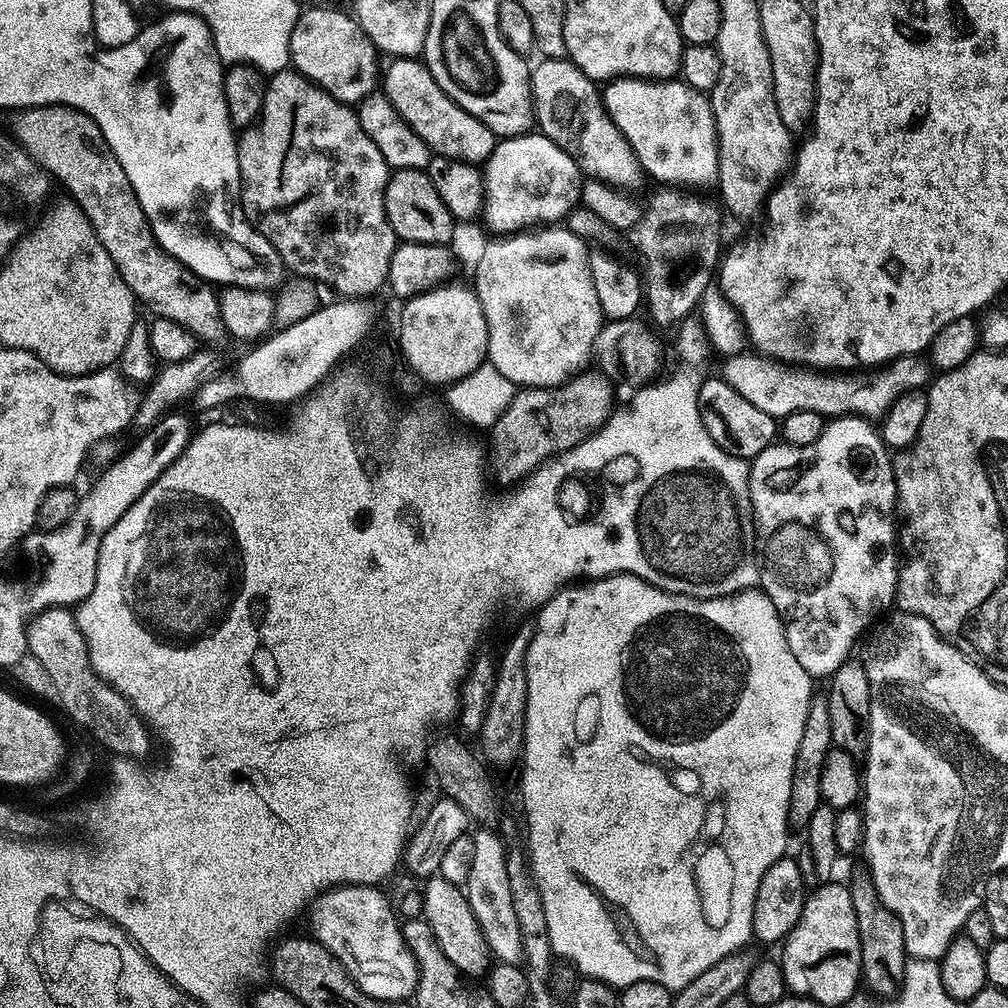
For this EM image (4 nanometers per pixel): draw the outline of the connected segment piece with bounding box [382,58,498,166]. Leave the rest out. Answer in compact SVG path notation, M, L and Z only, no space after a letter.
M396 58L382 72L382 91L412 130L432 153L467 164L483 165L496 148L498 138L474 114L462 110L434 82L430 70L419 59Z

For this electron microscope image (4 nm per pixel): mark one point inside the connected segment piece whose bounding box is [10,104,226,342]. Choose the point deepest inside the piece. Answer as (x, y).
(66, 143)

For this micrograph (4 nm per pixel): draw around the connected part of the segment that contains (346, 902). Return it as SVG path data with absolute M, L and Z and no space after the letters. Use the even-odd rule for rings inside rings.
M350 884L316 897L311 905L311 935L342 962L349 976L368 996L379 1000L407 1001L420 981L420 968L406 946L404 930L394 904L370 884ZM397 920L397 921L396 921Z

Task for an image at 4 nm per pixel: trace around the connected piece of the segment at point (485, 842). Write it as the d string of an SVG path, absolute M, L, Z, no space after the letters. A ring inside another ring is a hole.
M477 831L472 836L474 842L474 862L470 866L470 878L466 885L466 895L478 926L488 939L489 953L501 964L519 965L524 959L522 930L518 928L518 917L514 914L514 898L510 894L510 878L506 874L506 844L495 831Z

